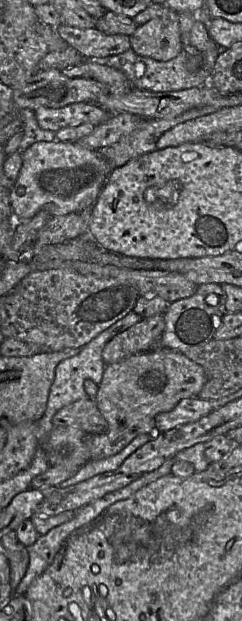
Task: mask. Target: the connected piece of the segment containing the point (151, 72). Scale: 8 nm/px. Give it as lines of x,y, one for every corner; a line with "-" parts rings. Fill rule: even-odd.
216,45
215,48
204,51
202,53
203,65
197,72
191,72
188,70
186,64
187,53
185,50
182,50
177,57
169,61
157,61
149,57
139,56
130,48
126,52
110,56
100,61
117,70
120,70
135,89
148,90
152,92
170,92
190,89
208,84
220,50
220,47

